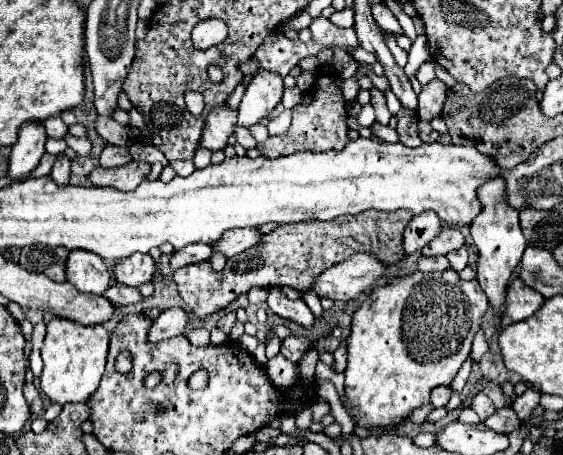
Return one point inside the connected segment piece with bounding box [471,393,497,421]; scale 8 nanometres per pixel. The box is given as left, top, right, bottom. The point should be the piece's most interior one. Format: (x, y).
(482, 405)

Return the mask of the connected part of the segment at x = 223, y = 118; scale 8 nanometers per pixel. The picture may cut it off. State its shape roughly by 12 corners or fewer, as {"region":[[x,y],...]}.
{"region":[[215,107],[205,119],[199,147],[225,149],[237,111]]}

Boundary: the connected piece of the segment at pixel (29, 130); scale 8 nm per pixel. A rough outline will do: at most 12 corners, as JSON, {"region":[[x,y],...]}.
{"region":[[23,125],[7,177],[25,179],[45,153],[45,127]]}

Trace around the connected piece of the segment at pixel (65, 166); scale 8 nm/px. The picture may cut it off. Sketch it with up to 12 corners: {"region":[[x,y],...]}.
{"region":[[57,157],[51,177],[57,185],[69,185],[71,161]]}

